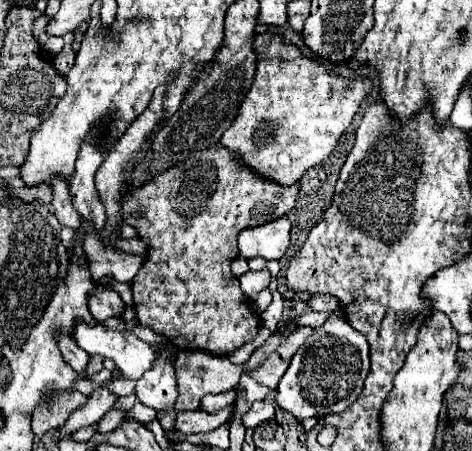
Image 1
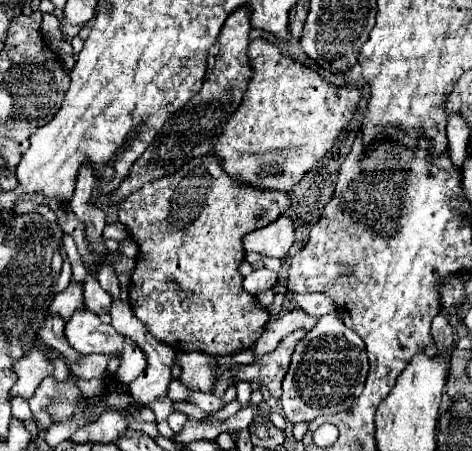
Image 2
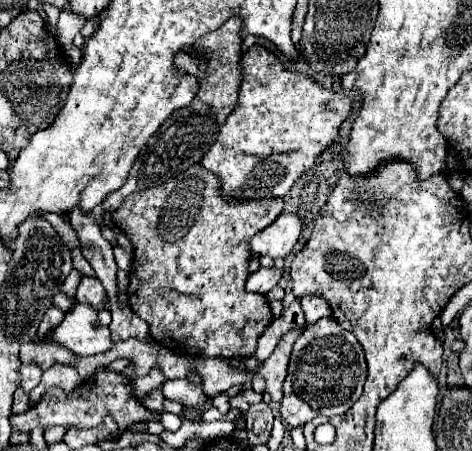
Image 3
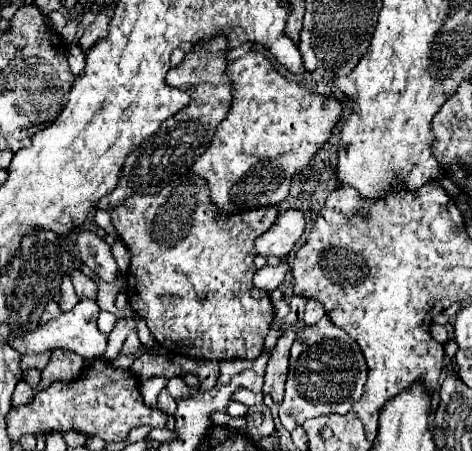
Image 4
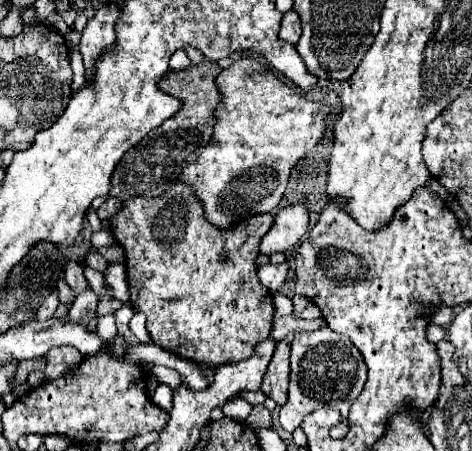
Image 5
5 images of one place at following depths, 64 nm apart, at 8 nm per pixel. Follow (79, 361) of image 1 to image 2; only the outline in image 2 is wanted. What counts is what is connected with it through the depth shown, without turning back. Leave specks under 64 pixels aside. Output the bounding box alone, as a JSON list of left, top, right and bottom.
[40,318,84,362]

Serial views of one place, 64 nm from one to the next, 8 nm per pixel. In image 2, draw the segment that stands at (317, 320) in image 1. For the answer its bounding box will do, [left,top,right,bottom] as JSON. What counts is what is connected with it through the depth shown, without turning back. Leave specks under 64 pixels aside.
[254,310,318,356]

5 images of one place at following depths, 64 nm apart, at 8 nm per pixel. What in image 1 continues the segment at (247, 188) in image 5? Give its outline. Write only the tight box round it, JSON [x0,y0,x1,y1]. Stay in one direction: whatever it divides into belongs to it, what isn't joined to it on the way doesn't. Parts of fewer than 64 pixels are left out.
[220,32,372,186]

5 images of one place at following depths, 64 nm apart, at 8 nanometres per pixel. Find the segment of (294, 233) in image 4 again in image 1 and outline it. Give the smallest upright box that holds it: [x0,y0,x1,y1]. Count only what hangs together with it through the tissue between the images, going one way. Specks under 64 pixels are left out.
[238,218,290,260]

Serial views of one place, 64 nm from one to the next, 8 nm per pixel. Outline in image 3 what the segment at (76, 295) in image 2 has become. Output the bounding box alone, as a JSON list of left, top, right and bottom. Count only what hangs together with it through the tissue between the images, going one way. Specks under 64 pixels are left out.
[54,292,76,312]

